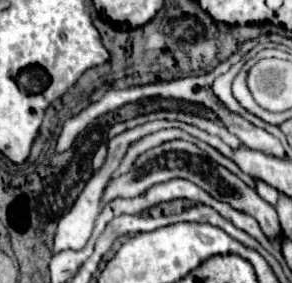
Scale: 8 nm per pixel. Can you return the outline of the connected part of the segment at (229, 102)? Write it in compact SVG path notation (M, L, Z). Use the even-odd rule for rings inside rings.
M241 60L239 64L235 64L229 72L225 72L225 74L221 74L215 82L213 82L213 92L215 92L215 96L229 108L229 110L233 110L233 112L237 112L237 114L241 114L245 120L249 120L251 124L255 124L255 126L261 126L261 128L265 128L267 124L263 122L263 120L259 120L257 116L253 116L251 112L247 112L245 108L241 108L241 104L235 100L235 96L231 94L231 82L233 82L233 78L237 76L237 72L243 68L243 64L245 64L245 60Z

